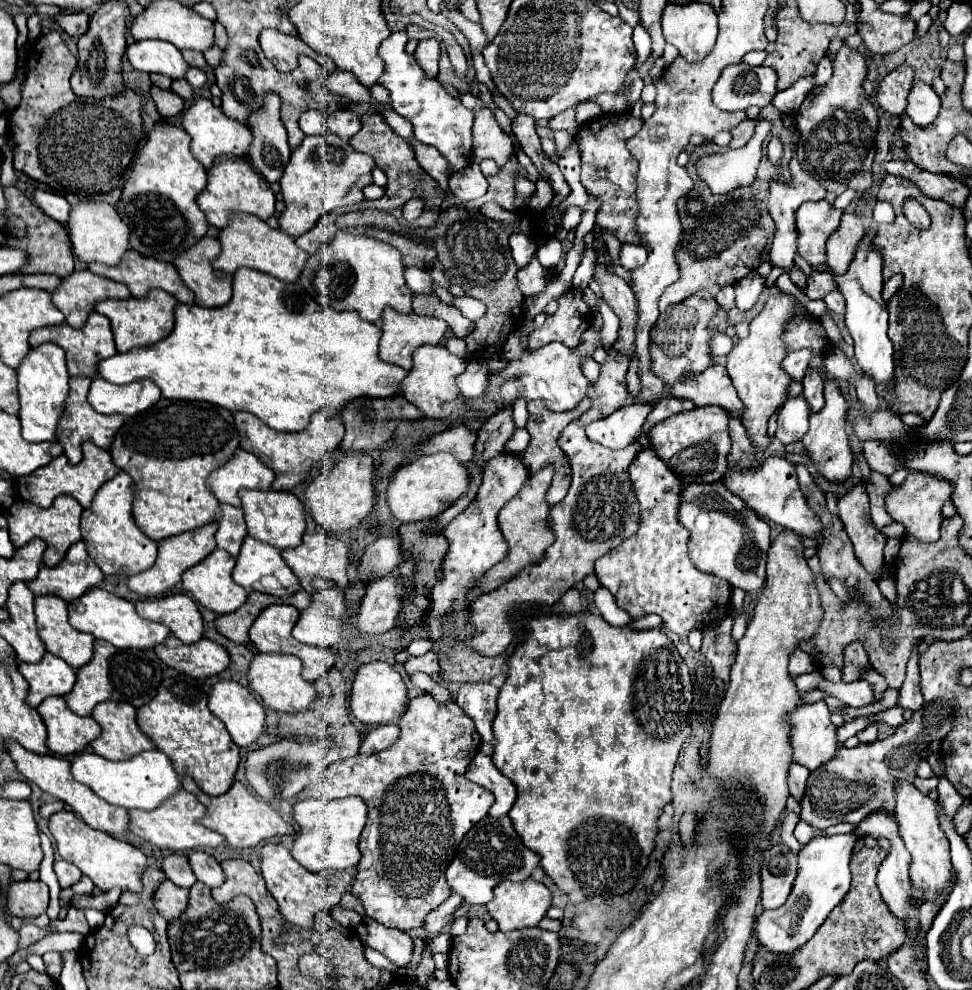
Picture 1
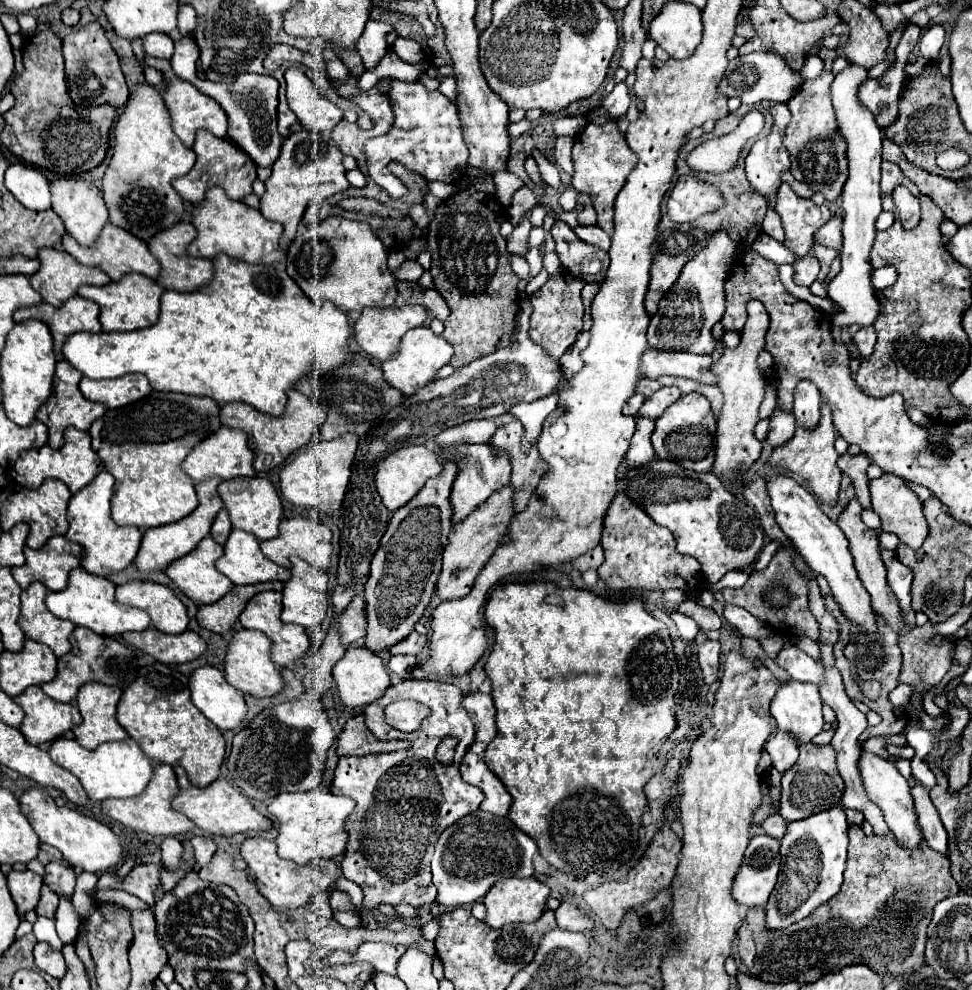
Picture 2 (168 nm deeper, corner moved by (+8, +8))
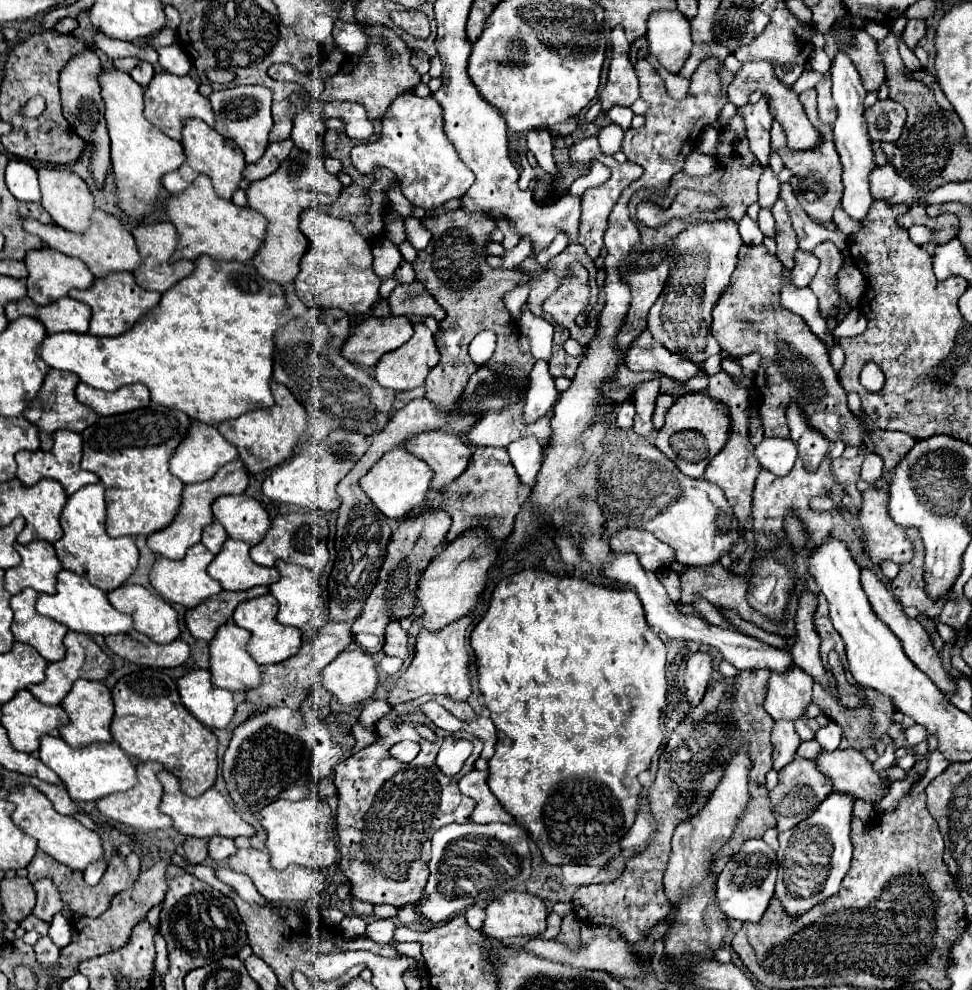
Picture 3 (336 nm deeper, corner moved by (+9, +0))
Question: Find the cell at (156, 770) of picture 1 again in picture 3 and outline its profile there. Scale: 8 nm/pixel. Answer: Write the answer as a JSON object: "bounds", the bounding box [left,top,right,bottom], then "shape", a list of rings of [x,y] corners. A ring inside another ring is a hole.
{"bounds":[38,734,136,802],"shape":[[[46,734],[40,738],[38,756],[48,768],[52,768],[60,776],[60,780],[64,782],[64,786],[74,802],[98,800],[112,792],[128,790],[136,784],[134,762],[120,750],[120,746],[116,742],[94,742],[92,746],[72,748],[60,736]]]}

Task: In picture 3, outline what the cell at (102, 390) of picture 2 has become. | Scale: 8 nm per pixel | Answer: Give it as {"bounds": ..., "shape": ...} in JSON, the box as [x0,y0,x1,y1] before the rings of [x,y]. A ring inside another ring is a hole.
{"bounds":[76,382,150,416],"shape":[[[80,382],[76,388],[76,398],[96,410],[100,416],[124,414],[130,410],[146,408],[150,404],[150,394],[144,384],[130,384],[116,392],[104,392]]]}

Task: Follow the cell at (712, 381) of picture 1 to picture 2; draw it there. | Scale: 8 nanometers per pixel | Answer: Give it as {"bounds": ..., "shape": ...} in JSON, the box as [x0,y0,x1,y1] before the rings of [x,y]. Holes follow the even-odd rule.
{"bounds":[643,350,717,384],"shape":[[[647,350],[643,358],[645,376],[681,376],[691,378],[701,384],[717,384],[717,378],[711,372],[713,358],[691,354],[691,352],[665,352],[665,350]]]}

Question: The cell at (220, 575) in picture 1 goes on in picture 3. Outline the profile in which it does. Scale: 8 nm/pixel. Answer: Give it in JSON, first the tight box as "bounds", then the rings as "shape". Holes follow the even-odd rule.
{"bounds":[150,542,222,608],"shape":[[[200,542],[190,546],[182,560],[168,560],[168,558],[158,556],[154,566],[152,566],[152,572],[150,572],[150,582],[152,582],[154,590],[164,600],[176,602],[176,604],[186,606],[186,608],[198,606],[200,602],[204,602],[204,598],[210,598],[212,594],[218,594],[222,590],[222,586],[214,578],[210,578],[208,572],[206,572],[206,568],[212,562],[212,558],[214,558],[214,554]]]}

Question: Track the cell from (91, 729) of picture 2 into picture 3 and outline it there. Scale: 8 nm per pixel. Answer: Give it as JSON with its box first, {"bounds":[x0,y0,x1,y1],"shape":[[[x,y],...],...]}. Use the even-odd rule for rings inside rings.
{"bounds":[60,680,114,748],"shape":[[[76,680],[72,684],[72,690],[68,692],[68,696],[60,702],[60,706],[66,710],[70,722],[66,726],[60,726],[60,738],[64,738],[70,746],[80,748],[80,746],[88,746],[92,742],[108,742],[112,740],[110,736],[110,722],[114,716],[114,702],[112,702],[112,694],[110,690],[96,680]]]}

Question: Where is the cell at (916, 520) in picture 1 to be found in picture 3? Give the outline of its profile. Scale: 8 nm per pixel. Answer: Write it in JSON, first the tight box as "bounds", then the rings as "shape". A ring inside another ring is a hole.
{"bounds":[858,488,912,566],"shape":[[[868,488],[862,492],[862,508],[858,512],[858,522],[860,522],[860,528],[864,532],[862,550],[864,550],[864,554],[868,554],[872,564],[878,566],[884,560],[904,564],[904,562],[908,562],[908,558],[912,558],[912,544],[904,538],[906,528],[896,526],[892,522],[892,518],[888,516],[888,492],[886,490]]]}

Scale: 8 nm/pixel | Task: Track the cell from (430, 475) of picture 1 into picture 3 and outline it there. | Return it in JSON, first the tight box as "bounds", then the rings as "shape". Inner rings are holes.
{"bounds":[360,448,432,518],"shape":[[[394,448],[386,452],[362,478],[360,478],[360,488],[366,492],[366,496],[374,502],[374,506],[386,516],[386,518],[404,518],[410,510],[420,506],[430,490],[432,482],[432,470],[430,466],[408,454],[404,448]]]}

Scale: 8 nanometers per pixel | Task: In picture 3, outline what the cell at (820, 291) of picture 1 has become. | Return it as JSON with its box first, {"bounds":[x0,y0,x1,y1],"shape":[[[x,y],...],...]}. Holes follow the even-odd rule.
{"bounds":[790,248,818,288],"shape":[[[798,248],[794,252],[794,268],[790,270],[792,284],[798,288],[806,288],[816,274],[816,266],[818,266],[818,258],[812,252],[804,252]]]}

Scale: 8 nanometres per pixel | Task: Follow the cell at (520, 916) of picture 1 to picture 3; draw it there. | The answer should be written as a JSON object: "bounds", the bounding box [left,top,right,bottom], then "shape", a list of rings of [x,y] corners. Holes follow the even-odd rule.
{"bounds":[482,892,546,940],"shape":[[[508,892],[486,908],[482,932],[496,940],[538,936],[546,930],[546,904],[530,892]]]}

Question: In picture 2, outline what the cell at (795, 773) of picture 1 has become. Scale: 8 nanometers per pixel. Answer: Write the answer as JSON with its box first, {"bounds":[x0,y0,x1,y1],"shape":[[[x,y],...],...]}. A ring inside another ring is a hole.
{"bounds":[765,734,799,774],"shape":[[[775,734],[767,744],[765,744],[765,752],[771,756],[773,766],[783,774],[785,770],[793,768],[793,764],[797,762],[799,750],[797,750],[797,742],[793,742],[793,738],[787,738],[787,734]]]}

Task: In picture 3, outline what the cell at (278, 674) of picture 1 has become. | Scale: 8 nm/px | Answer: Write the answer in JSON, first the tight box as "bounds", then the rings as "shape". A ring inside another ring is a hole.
{"bounds":[210,622,260,692],"shape":[[[228,622],[228,624],[222,624],[214,638],[210,640],[210,680],[214,686],[218,688],[226,688],[226,690],[232,690],[232,692],[244,692],[252,686],[258,686],[260,682],[260,668],[258,664],[250,658],[250,654],[246,652],[246,644],[250,640],[250,632]]]}

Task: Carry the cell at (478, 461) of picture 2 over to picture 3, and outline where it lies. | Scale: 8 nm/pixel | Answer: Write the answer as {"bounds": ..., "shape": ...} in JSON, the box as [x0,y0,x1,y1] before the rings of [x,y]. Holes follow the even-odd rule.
{"bounds":[404,430,472,490],"shape":[[[428,430],[406,440],[404,448],[424,460],[432,470],[432,488],[440,490],[456,480],[472,458],[472,448],[466,446],[456,434],[446,430]]]}

